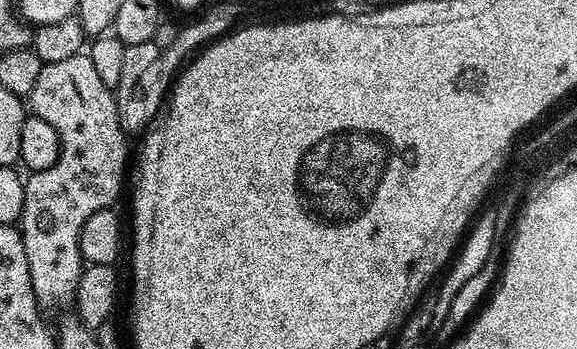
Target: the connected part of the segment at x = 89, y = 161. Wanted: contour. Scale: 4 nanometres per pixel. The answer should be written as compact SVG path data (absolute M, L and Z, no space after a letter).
M84 52L70 56L70 60L45 62L42 72L38 74L38 84L34 84L34 88L30 95L30 110L35 117L46 120L46 124L52 125L54 132L58 132L60 155L53 166L45 170L35 171L35 173L25 181L24 207L22 208L22 216L18 223L18 229L20 235L24 237L24 247L26 248L28 267L30 268L30 280L32 281L36 301L44 308L48 308L48 306L64 306L60 308L68 308L76 301L76 289L78 288L79 278L83 276L86 265L83 256L80 255L82 228L86 224L86 220L90 220L90 216L94 216L94 212L106 210L117 205L115 203L116 197L119 196L120 189L124 186L124 169L128 166L128 142L124 139L124 126L120 123L123 122L122 115L118 112L118 108L116 107L116 96L113 87L102 84L102 79L98 76L98 71L94 69L94 64L89 60L87 53Z

